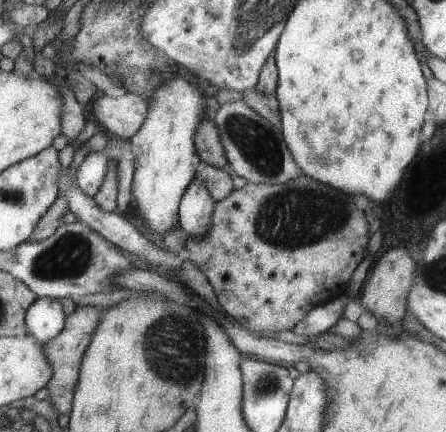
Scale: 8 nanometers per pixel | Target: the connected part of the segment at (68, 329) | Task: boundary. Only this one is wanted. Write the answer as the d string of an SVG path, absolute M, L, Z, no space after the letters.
M75 306L75 310L65 318L63 330L42 344L47 362L53 368L53 376L46 387L49 390L49 402L57 410L57 414L70 414L71 412L82 358L95 334L95 328L101 322L102 310L101 307L95 306Z

